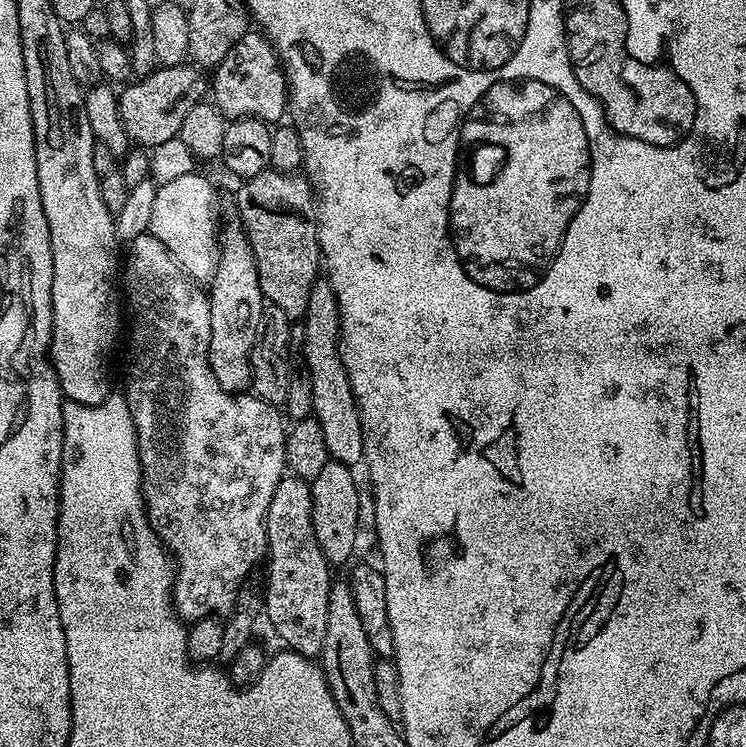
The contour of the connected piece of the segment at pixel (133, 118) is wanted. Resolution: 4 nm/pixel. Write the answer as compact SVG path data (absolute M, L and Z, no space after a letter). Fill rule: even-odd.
M185 62L173 68L160 66L148 76L125 83L119 89L118 95L122 126L126 126L129 141L141 149L151 150L162 146L162 142L177 139L186 114L190 114L195 104L201 103L203 96L200 95L203 92L205 95L209 88L209 77L191 62Z

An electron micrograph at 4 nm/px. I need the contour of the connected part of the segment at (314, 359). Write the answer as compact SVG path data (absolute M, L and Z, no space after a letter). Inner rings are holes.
M318 278L314 282L310 290L310 302L306 302L306 310L302 317L303 324L305 364L303 367L308 373L314 390L312 416L318 422L318 426L322 426L322 439L326 442L329 457L339 464L359 465L364 458L362 422L358 414L354 390L350 390L350 378L346 374L346 366L342 366L340 357L338 298L327 279Z

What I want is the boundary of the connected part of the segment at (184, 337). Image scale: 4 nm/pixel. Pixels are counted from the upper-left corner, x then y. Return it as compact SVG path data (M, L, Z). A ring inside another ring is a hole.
M151 231L142 233L127 245L126 259L122 264L122 292L126 297L127 315L128 312L132 315L132 337L128 340L128 381L122 388L122 395L130 406L130 418L134 418L140 459L142 511L148 518L148 524L156 531L160 543L168 549L175 564L172 607L176 609L177 616L185 622L201 620L213 614L224 614L237 603L244 579L251 574L252 567L259 560L261 563L265 559L268 550L268 535L264 519L266 510L270 506L270 498L274 498L274 486L278 486L278 482L286 475L284 463L286 420L277 405L267 404L265 400L260 400L254 394L233 394L222 390L222 386L218 386L218 378L214 378L208 361L210 302L207 291L180 269L180 263L170 254L170 250L166 250L166 246L162 246L162 242L158 242L158 238L152 236Z

